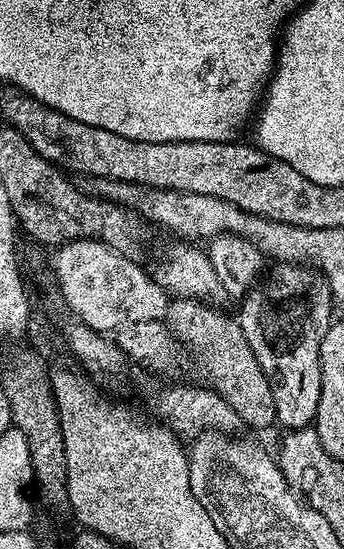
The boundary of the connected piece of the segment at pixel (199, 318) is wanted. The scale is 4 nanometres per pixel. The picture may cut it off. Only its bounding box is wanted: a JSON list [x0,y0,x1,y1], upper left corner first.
[165,299,274,428]

